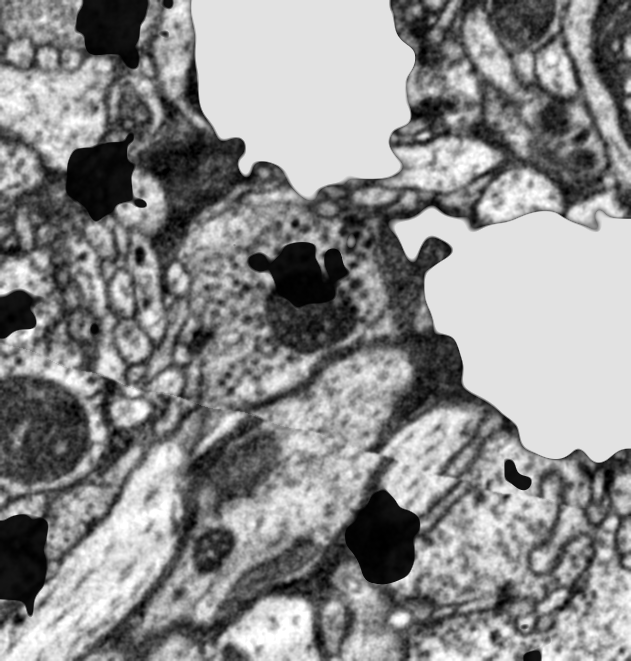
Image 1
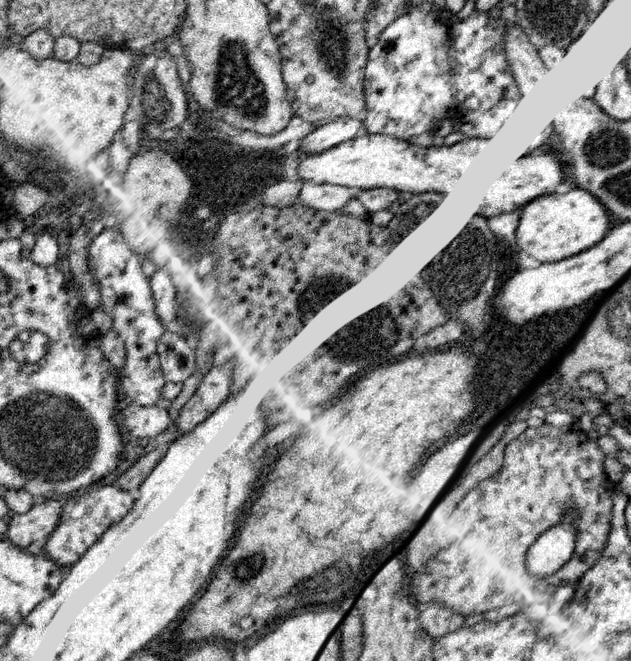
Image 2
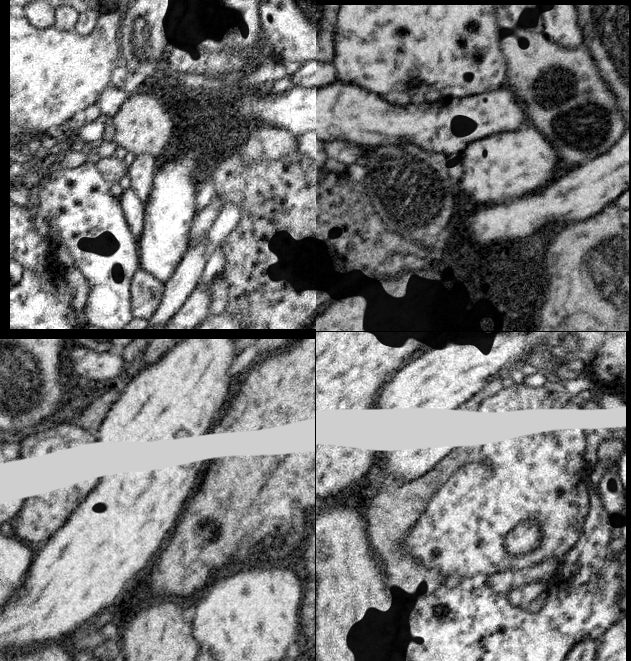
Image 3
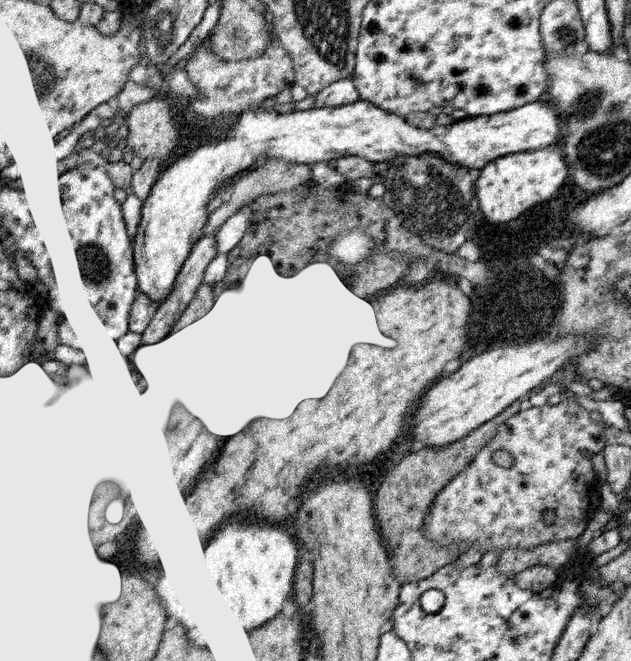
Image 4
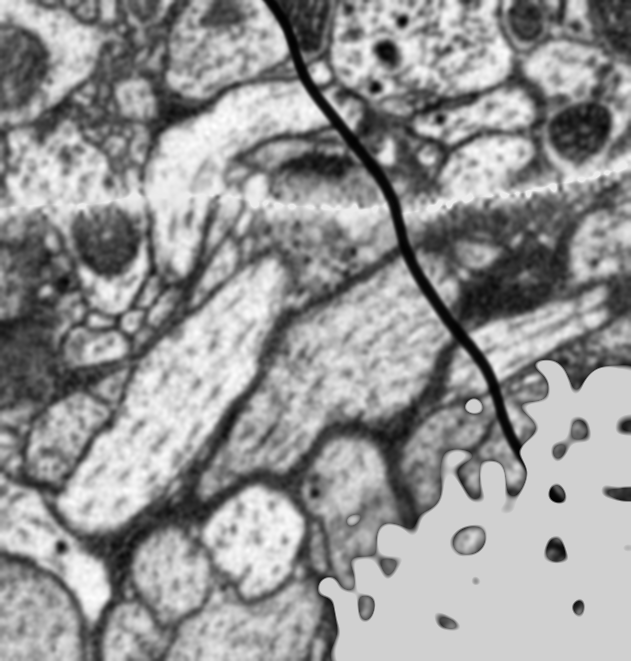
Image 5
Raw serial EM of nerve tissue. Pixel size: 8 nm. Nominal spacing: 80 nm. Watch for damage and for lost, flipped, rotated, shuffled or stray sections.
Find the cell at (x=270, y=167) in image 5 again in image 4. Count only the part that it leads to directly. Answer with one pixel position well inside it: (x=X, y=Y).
(x=272, y=176)

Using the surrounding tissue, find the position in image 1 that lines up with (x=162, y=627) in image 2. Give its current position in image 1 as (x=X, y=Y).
(x=132, y=607)

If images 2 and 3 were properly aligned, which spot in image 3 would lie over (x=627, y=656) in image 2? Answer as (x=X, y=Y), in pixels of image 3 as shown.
(x=602, y=643)

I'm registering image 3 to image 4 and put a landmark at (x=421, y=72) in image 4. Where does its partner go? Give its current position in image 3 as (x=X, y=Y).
(x=401, y=54)

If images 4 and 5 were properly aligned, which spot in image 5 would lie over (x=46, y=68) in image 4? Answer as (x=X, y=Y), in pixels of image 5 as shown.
(x=27, y=51)

